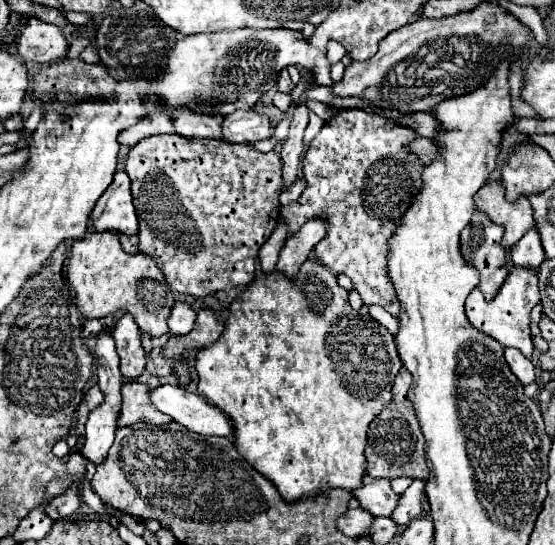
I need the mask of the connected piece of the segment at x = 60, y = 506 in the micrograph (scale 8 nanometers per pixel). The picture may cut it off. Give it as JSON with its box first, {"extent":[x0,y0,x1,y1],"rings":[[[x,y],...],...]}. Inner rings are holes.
{"extent":[46,481,80,521],"rings":[[[80,481],[74,483],[64,495],[56,497],[52,503],[48,503],[46,507],[46,513],[54,519],[54,521],[60,521],[68,515],[72,515],[74,511],[80,509],[80,495],[78,495],[78,487],[80,487]]]}

